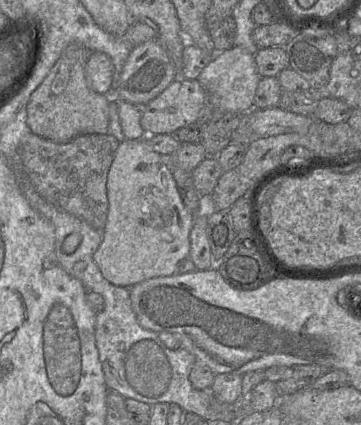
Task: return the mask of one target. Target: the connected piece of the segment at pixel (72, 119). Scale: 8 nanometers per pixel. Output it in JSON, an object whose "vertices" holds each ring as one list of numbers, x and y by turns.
{"vertices":[[70,43,27,105,27,125,31,132,55,143,67,143,80,135,108,133,108,97,89,88,86,65,91,53,81,43]]}

